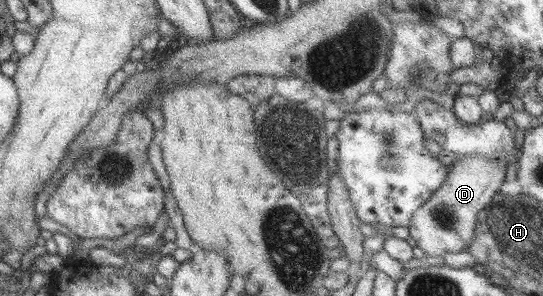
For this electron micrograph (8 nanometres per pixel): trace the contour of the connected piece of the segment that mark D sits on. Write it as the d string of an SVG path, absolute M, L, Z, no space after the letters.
M462 156L454 160L442 185L430 200L423 204L410 219L409 237L426 256L443 257L448 253L465 251L472 240L477 214L489 205L494 193L505 179L506 160Z

